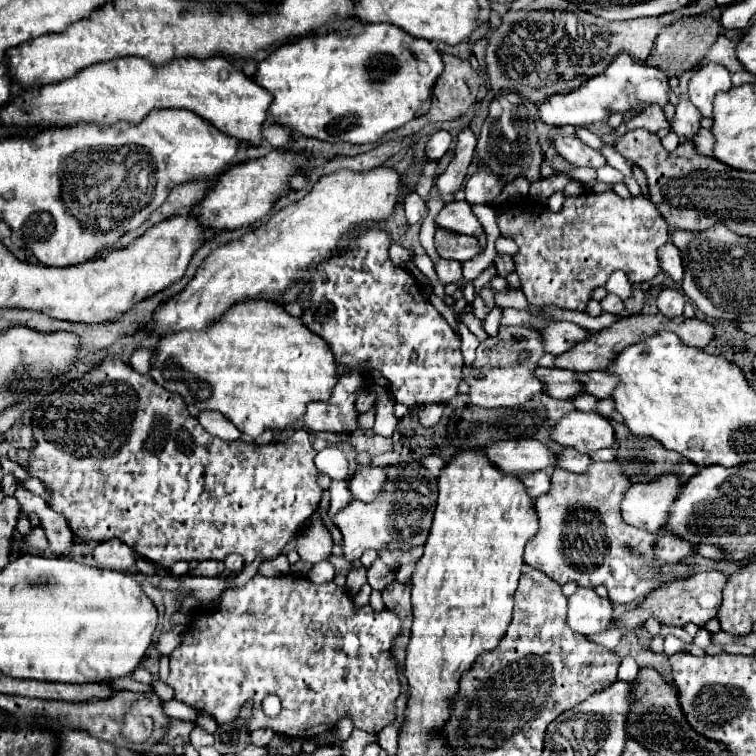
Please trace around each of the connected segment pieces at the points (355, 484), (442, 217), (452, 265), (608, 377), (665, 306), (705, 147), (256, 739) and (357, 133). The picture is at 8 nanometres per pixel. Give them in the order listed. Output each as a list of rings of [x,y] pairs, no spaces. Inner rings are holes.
[[[388,466],[358,468],[350,480],[350,492],[356,500],[372,502],[384,488]]]
[[[448,202],[440,210],[440,214],[436,218],[436,226],[458,232],[458,234],[474,236],[478,240],[486,240],[486,232],[480,226],[476,214],[472,212],[472,204],[468,204],[468,202]]]
[[[440,260],[436,264],[436,272],[438,272],[438,278],[440,278],[440,282],[444,286],[450,284],[450,282],[464,282],[464,278],[462,278],[462,264],[458,264],[458,262]]]
[[[600,370],[600,372],[582,372],[578,374],[578,378],[586,384],[586,392],[594,394],[596,398],[610,398],[612,392],[618,386],[618,376],[610,374],[608,370]]]
[[[662,288],[660,290],[660,296],[656,300],[660,312],[668,318],[676,318],[676,316],[682,316],[682,308],[684,308],[684,294],[680,290],[674,290],[674,288]]]
[[[706,128],[700,130],[700,134],[696,134],[694,144],[702,154],[708,154],[708,156],[714,154],[714,134],[710,134]]]
[[[258,728],[250,736],[252,736],[252,744],[256,744],[256,746],[268,746],[268,742],[274,738],[274,730],[270,730],[270,728]]]
[[[358,24],[358,26],[352,26],[350,30],[344,30],[344,32],[330,32],[326,36],[308,36],[308,38],[298,38],[298,40],[294,40],[290,44],[282,44],[274,52],[270,52],[270,56],[266,60],[258,62],[254,82],[258,86],[262,86],[264,90],[268,90],[272,94],[272,98],[274,98],[270,108],[268,108],[268,118],[278,122],[280,126],[290,128],[294,134],[302,134],[302,136],[318,138],[318,140],[326,140],[326,142],[364,144],[364,142],[378,142],[386,132],[396,130],[396,128],[404,126],[406,122],[426,114],[428,106],[430,106],[430,100],[432,100],[432,88],[434,88],[438,76],[442,74],[442,68],[444,68],[444,64],[442,64],[440,52],[432,46],[430,40],[412,38],[410,34],[406,34],[404,30],[400,30],[394,24]]]

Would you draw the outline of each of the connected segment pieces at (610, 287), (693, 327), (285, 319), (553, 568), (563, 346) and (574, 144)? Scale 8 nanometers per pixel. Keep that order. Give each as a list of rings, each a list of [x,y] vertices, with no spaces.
[[[616,270],[610,274],[606,286],[604,286],[608,292],[614,292],[616,296],[620,296],[622,300],[630,296],[630,290],[632,290],[632,284],[628,280],[628,276],[622,272],[622,270]]]
[[[682,318],[678,334],[688,346],[696,346],[696,348],[706,348],[714,338],[712,324],[698,318]]]
[[[254,300],[238,302],[220,322],[202,332],[182,330],[160,338],[150,376],[162,388],[180,394],[198,410],[216,410],[240,432],[258,438],[266,430],[284,430],[294,424],[306,412],[308,402],[328,400],[338,384],[338,364],[334,362],[334,352],[326,346],[326,340],[308,330],[300,318],[288,314],[278,302]]]
[[[622,460],[594,462],[584,474],[556,468],[550,492],[534,500],[540,530],[526,544],[524,562],[542,570],[558,584],[576,582],[584,588],[604,584],[614,604],[642,602],[642,598],[648,598],[664,584],[688,578],[698,570],[698,564],[676,562],[674,566],[656,568],[656,534],[622,522],[620,502],[630,486],[632,478],[622,472]]]
[[[550,322],[544,330],[542,330],[542,338],[544,338],[544,348],[550,354],[562,354],[566,350],[570,350],[572,346],[576,346],[578,342],[582,342],[582,338],[588,338],[590,332],[578,324],[572,322]]]
[[[554,130],[550,136],[558,154],[566,158],[568,162],[572,162],[574,166],[584,166],[584,168],[594,168],[594,170],[600,170],[602,166],[606,166],[606,158],[598,150],[592,150],[590,146],[580,142],[574,134],[566,136],[560,130]]]

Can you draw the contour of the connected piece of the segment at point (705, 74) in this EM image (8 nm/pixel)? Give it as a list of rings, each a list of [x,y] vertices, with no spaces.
[[[702,64],[690,78],[690,100],[700,110],[702,116],[712,118],[712,102],[718,92],[728,92],[732,88],[730,74],[720,64]]]

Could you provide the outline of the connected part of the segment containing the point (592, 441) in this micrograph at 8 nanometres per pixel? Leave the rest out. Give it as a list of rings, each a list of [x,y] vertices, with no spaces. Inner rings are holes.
[[[582,410],[568,412],[554,426],[552,438],[580,452],[594,452],[614,446],[614,430],[610,422],[596,412],[582,412]]]

